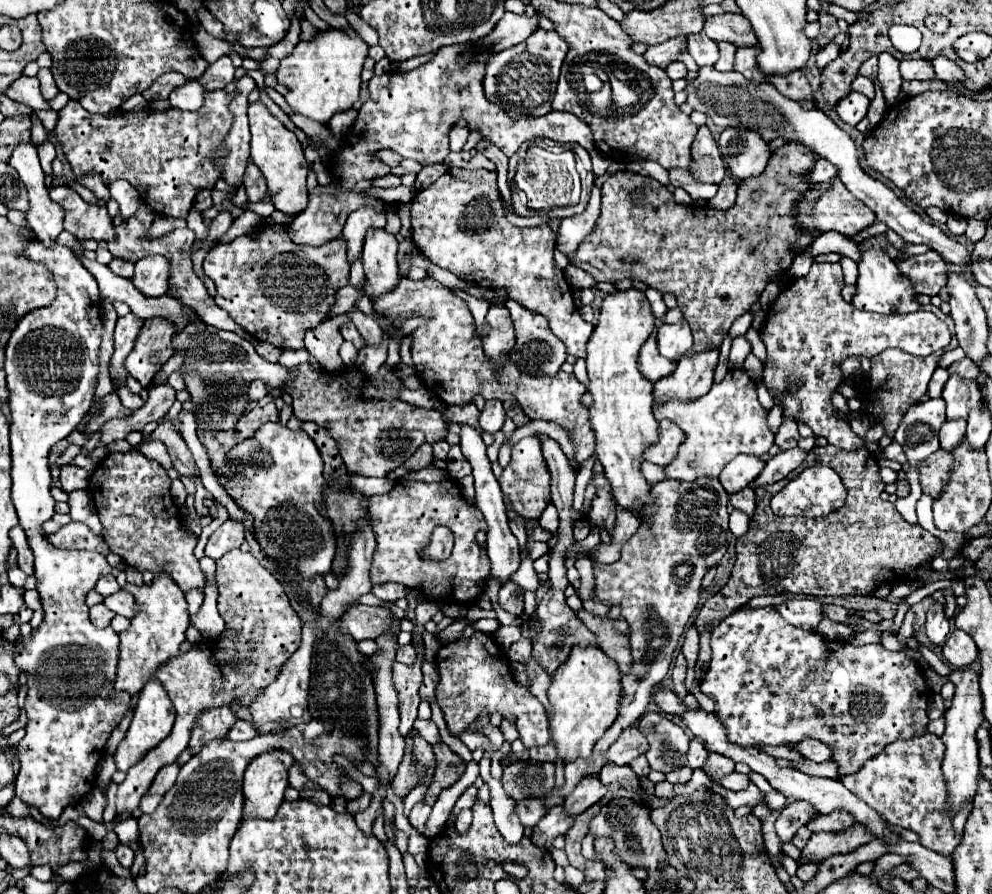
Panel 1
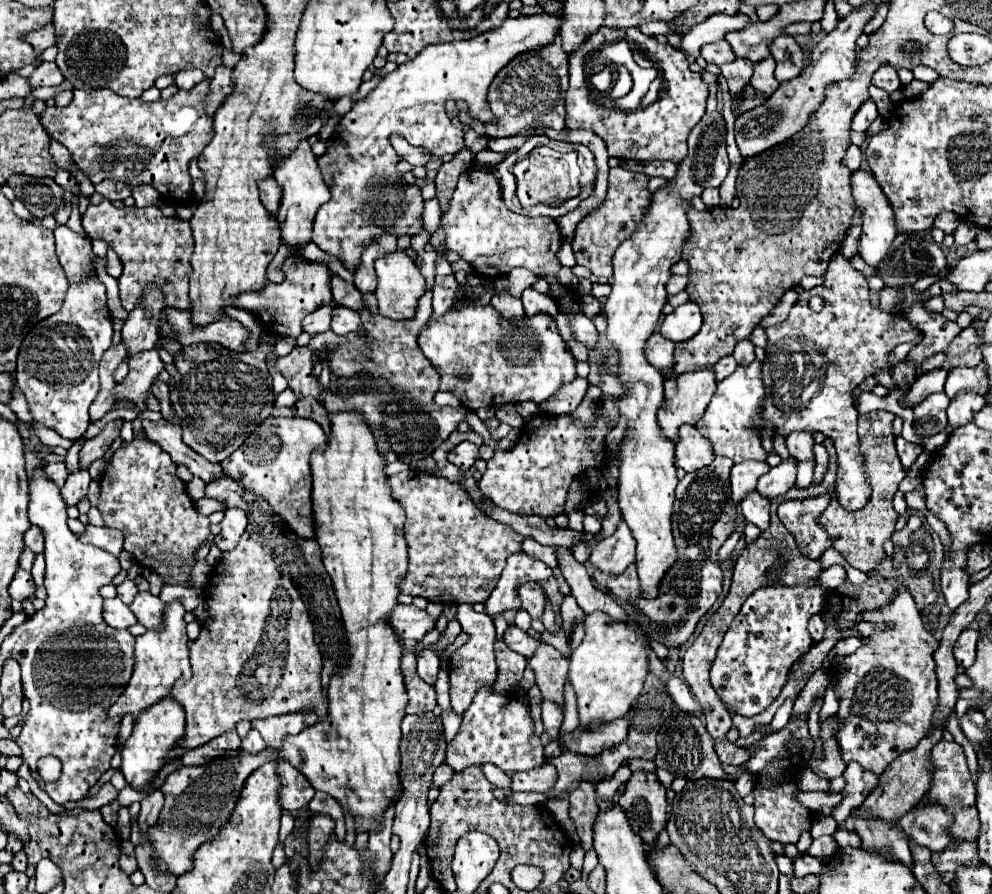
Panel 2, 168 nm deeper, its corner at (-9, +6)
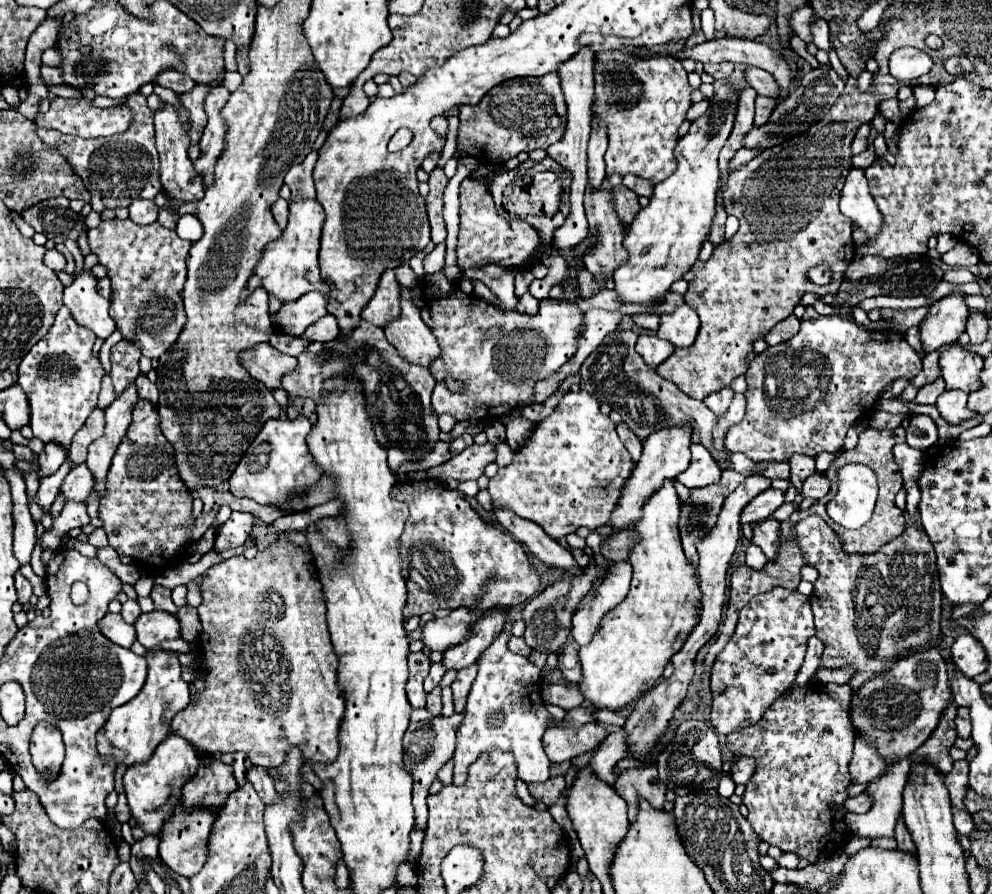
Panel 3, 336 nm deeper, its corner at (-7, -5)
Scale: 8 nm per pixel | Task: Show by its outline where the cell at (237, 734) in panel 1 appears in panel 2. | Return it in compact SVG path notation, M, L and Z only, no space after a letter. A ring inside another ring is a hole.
M251 729L249 731L249 735L243 739L243 743L241 743L241 749L243 751L247 751L247 753L261 753L261 751L265 751L265 741L263 741L263 737L255 731L255 729Z

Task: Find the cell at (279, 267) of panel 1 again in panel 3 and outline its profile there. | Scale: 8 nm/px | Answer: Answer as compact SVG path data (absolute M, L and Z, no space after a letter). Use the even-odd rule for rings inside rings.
M307 292L305 296L285 302L277 314L271 314L273 326L289 336L301 336L313 322L327 314L327 298L319 292Z

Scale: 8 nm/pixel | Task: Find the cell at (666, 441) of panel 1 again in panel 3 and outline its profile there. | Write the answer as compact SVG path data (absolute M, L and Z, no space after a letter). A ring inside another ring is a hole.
M691 444L691 464L681 476L677 476L679 482L683 482L687 488L701 488L707 484L713 484L721 478L721 468L717 460L713 460L711 452L703 444Z

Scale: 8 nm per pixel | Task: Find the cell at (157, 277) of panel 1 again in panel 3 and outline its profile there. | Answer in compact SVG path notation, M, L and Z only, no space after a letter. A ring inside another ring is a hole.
M121 340L111 348L111 378L115 386L115 394L121 394L129 382L133 382L141 370L139 370L139 358L141 350L137 344L129 344L129 340Z

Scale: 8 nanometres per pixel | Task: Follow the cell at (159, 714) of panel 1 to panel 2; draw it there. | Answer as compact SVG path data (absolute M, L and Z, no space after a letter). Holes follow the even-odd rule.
M165 697L163 701L159 701L159 705L147 709L147 713L143 713L143 717L139 717L139 721L135 723L133 735L127 739L121 751L123 757L121 773L125 781L137 791L149 791L151 789L149 785L153 783L155 775L163 769L163 765L167 765L173 759L173 749L183 739L183 735L185 735L185 713L183 707L177 705L177 701Z

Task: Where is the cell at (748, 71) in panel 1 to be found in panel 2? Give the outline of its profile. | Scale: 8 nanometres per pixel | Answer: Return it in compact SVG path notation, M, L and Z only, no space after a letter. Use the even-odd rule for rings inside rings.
M767 57L767 61L759 61L759 65L753 65L751 87L757 91L757 95L771 97L775 93L779 83L777 83L773 71L775 71L775 61L771 57Z

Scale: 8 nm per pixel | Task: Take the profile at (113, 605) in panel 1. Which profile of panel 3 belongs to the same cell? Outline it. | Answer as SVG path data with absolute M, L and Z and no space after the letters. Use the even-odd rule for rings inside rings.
M161 610L143 612L135 620L135 628L137 628L137 640L147 650L155 648L157 644L161 644L165 640L181 638L181 624L179 624L177 616L173 616L169 612L161 612Z

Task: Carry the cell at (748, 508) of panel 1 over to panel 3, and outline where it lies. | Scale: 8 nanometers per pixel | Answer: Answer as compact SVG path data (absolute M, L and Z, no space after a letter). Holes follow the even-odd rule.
M767 518L767 520L755 522L751 526L755 532L751 542L763 550L767 560L775 560L775 556L779 552L779 522L773 518Z

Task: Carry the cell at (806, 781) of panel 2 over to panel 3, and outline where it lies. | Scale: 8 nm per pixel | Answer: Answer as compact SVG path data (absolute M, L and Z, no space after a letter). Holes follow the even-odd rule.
M903 758L901 762L893 764L891 768L887 768L887 772L873 780L869 786L867 786L867 794L871 796L873 800L873 806L869 812L865 814L853 814L853 812L845 812L843 820L845 824L849 826L851 834L853 836L861 836L861 838L893 838L895 836L895 826L897 826L897 820L899 820L899 814L901 814L901 804L903 804L903 788L907 784L907 776L909 776L909 760Z

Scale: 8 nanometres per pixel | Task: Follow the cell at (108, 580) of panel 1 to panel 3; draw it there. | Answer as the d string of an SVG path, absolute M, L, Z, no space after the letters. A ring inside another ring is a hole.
M129 598L127 602L123 602L123 610L121 610L121 616L125 618L125 622L129 622L129 624L133 624L135 622L135 618L141 614L141 608L139 608L139 604L137 604L137 600L133 600L133 598Z

